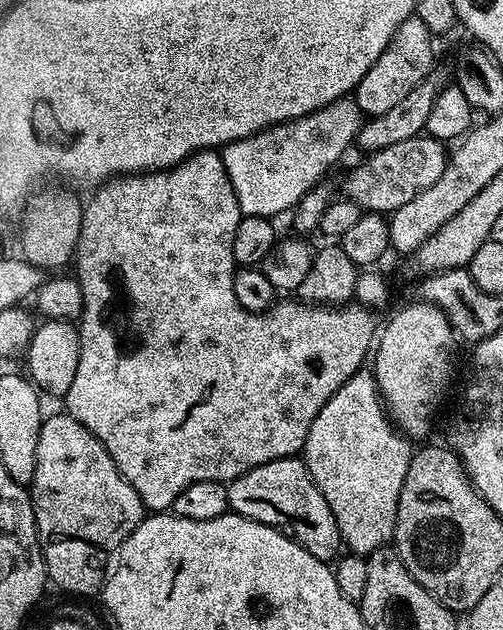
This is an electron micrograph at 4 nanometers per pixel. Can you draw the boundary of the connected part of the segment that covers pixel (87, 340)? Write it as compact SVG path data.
M217 150L199 152L185 163L171 167L169 171L152 171L115 178L94 194L94 200L90 204L87 202L84 207L82 236L76 256L76 278L82 284L85 309L80 320L80 365L76 369L76 381L72 381L72 389L68 389L64 397L65 410L73 419L80 421L80 425L84 425L88 433L95 435L104 449L108 449L112 461L116 461L116 469L120 469L128 485L132 485L132 489L140 493L142 504L150 513L169 512L176 497L180 497L180 493L184 493L188 485L196 485L196 481L229 484L230 480L256 469L256 465L297 456L306 444L308 429L312 429L312 421L316 421L320 409L324 409L326 402L344 385L344 381L348 381L348 377L363 370L365 363L362 362L365 359L367 362L380 327L380 323L374 320L375 312L361 305L337 307L305 301L278 301L269 311L257 315L244 309L244 305L236 301L234 242L236 229L244 216L226 172L226 165Z

